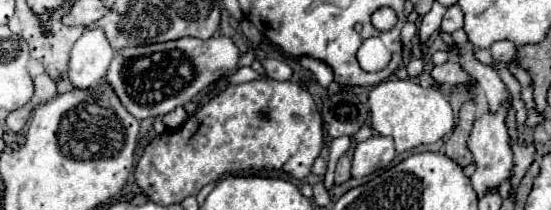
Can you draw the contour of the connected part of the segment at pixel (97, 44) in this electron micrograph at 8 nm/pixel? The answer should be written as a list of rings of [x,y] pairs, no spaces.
[[[103,29],[85,31],[71,51],[69,79],[73,87],[87,89],[97,85],[107,73],[113,53]]]

